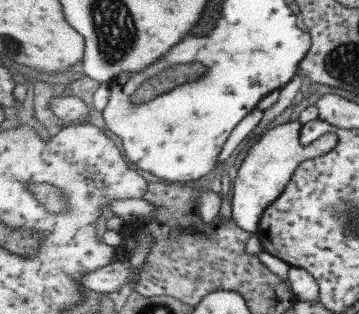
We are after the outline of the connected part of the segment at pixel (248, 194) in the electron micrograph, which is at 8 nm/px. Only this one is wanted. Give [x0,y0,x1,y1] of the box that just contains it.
[232,118,337,233]

